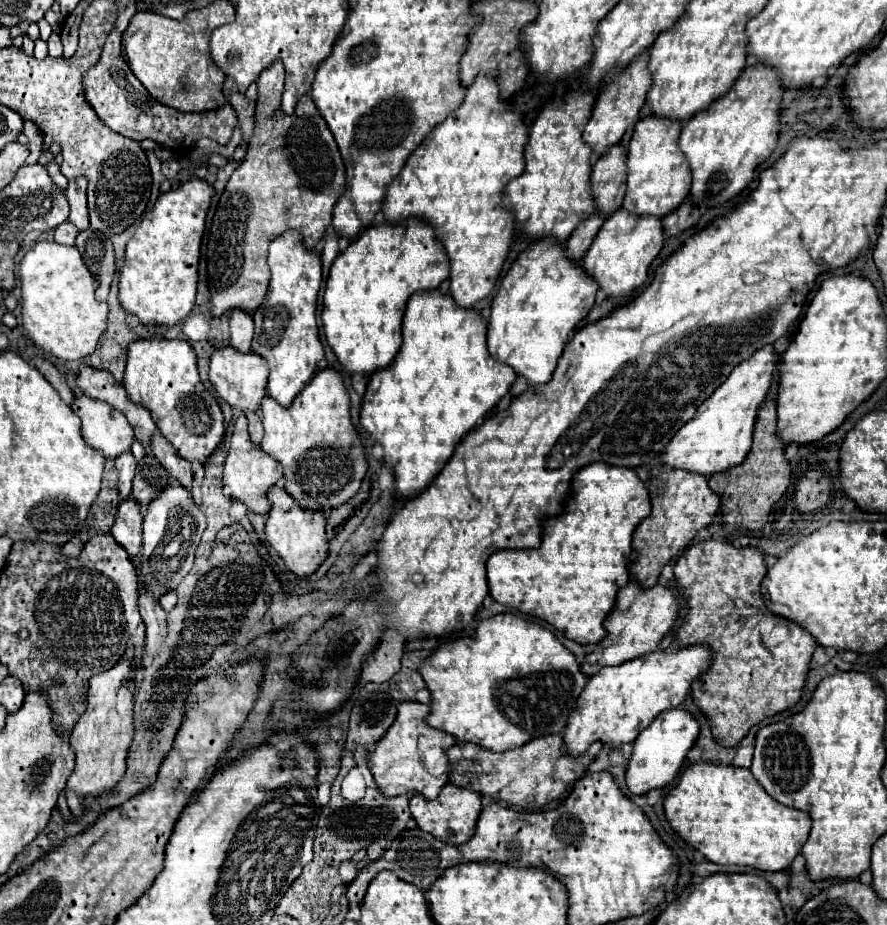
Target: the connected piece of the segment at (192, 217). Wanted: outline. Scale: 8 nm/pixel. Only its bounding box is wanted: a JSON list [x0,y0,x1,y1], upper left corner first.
[120,177,214,325]

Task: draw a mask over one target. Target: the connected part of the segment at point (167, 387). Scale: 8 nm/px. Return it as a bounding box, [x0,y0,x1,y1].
[122,339,224,461]

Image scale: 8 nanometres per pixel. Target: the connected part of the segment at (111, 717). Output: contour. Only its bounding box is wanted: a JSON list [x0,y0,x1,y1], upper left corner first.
[66,645,142,797]

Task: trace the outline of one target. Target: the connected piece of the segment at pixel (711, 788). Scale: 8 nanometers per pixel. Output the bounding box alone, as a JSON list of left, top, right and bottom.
[664,761,810,871]

